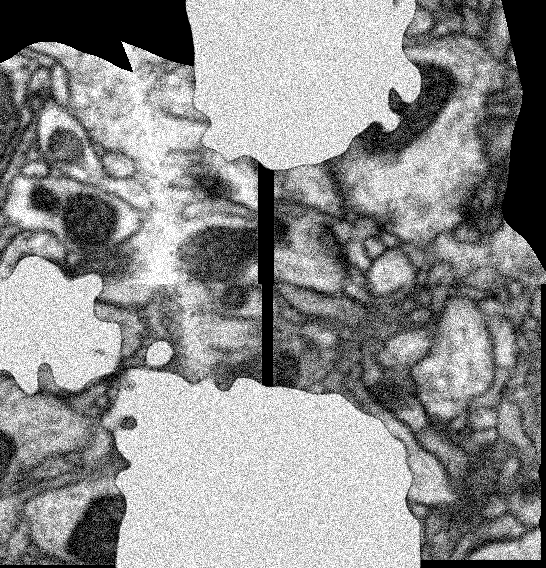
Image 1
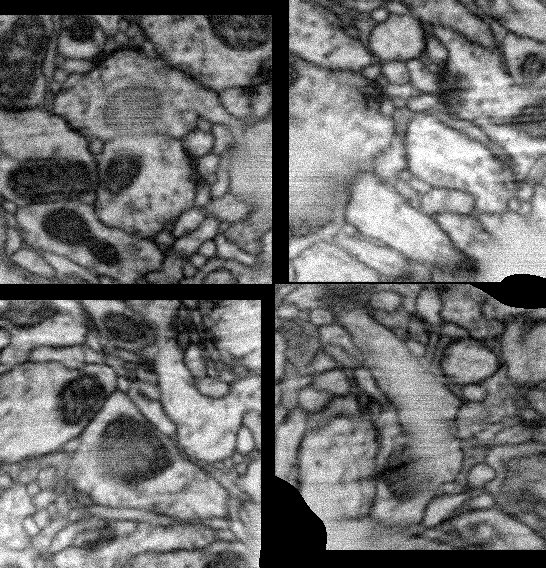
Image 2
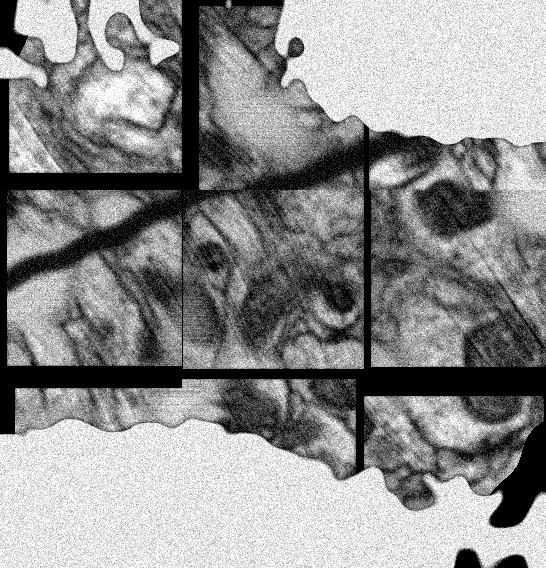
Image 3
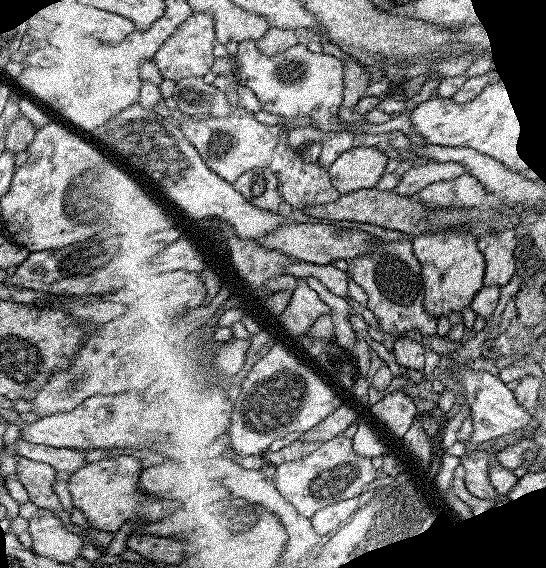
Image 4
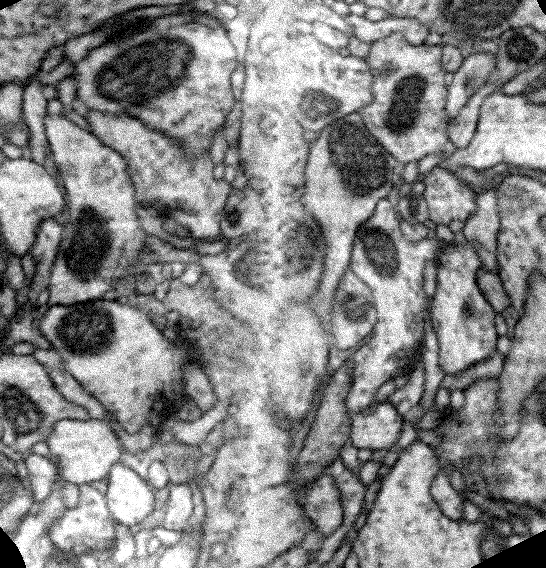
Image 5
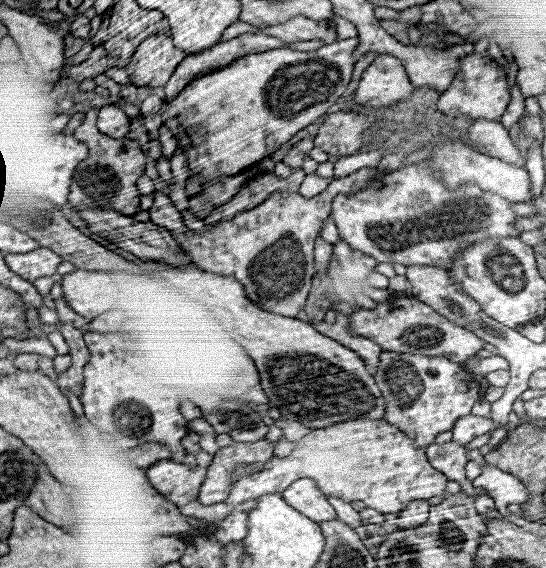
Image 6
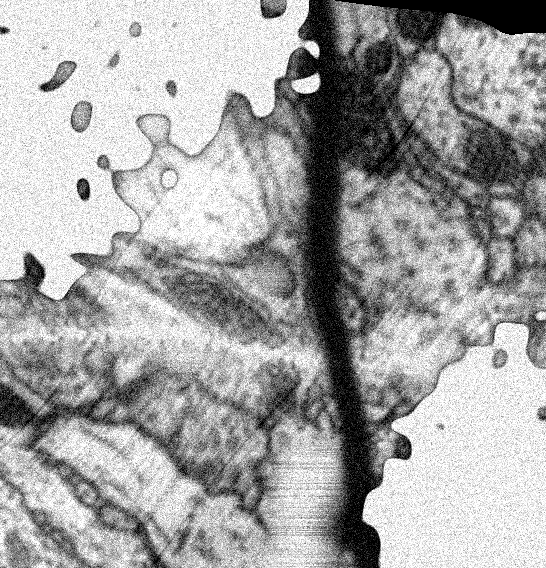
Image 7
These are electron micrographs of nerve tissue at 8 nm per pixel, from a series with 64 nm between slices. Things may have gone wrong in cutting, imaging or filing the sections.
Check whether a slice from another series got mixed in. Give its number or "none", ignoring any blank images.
7

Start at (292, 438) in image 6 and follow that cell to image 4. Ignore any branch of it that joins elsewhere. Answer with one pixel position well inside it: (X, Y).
(149, 94)

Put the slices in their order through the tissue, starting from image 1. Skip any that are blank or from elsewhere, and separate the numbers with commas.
1, 3, 2, 5, 4, 6

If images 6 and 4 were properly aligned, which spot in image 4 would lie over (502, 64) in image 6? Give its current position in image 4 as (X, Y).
(84, 518)

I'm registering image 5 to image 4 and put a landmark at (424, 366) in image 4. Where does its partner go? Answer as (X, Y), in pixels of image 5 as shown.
(172, 532)

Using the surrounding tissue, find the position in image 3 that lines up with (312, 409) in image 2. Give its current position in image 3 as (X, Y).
(130, 39)

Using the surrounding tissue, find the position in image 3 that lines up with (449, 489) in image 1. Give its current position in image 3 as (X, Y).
(218, 49)

